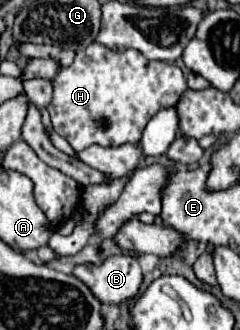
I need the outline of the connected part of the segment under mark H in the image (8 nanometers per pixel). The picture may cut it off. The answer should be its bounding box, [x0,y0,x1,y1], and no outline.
[48,42,186,152]

